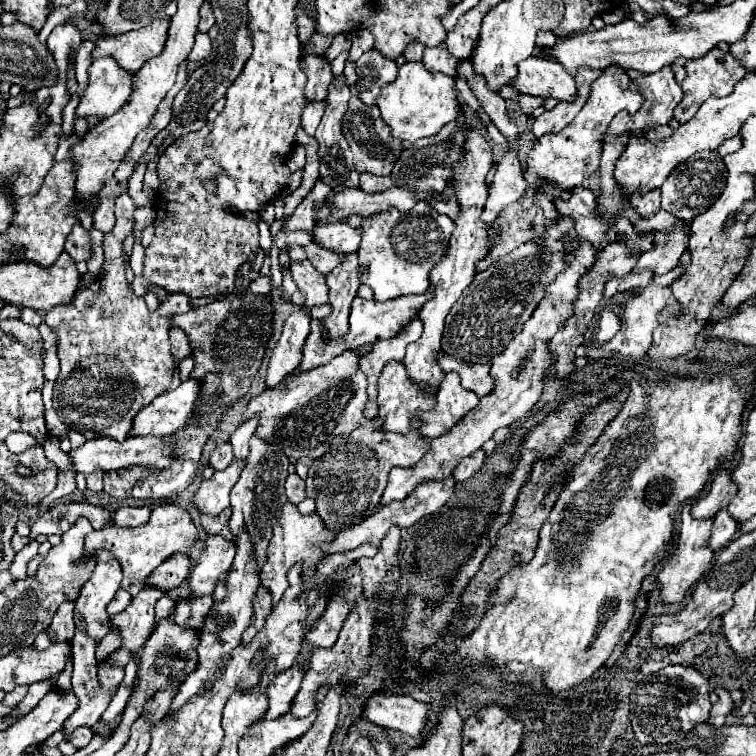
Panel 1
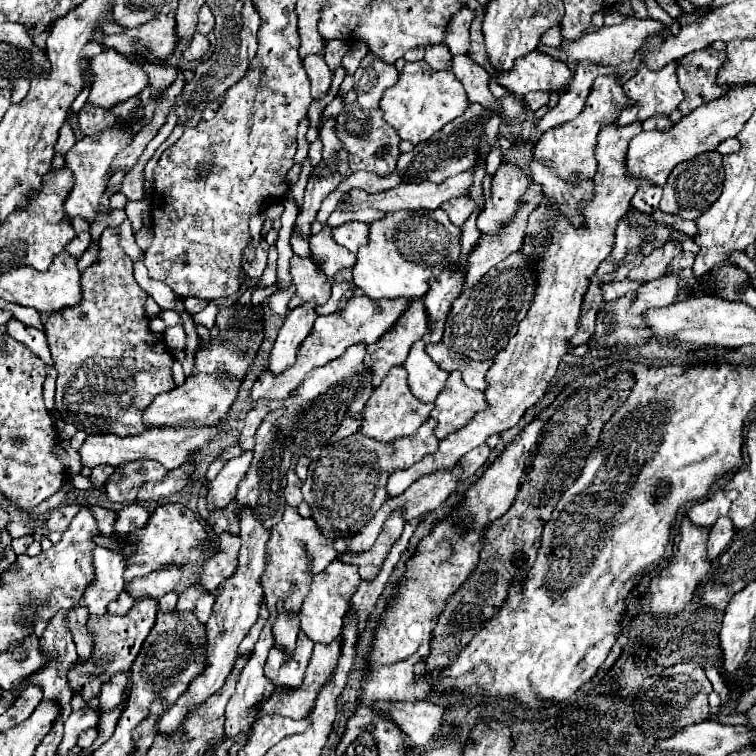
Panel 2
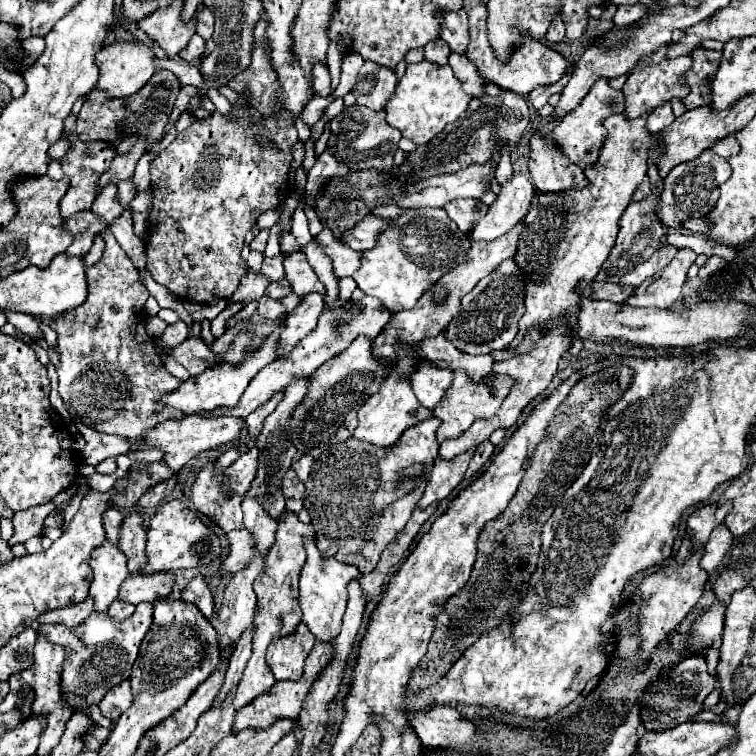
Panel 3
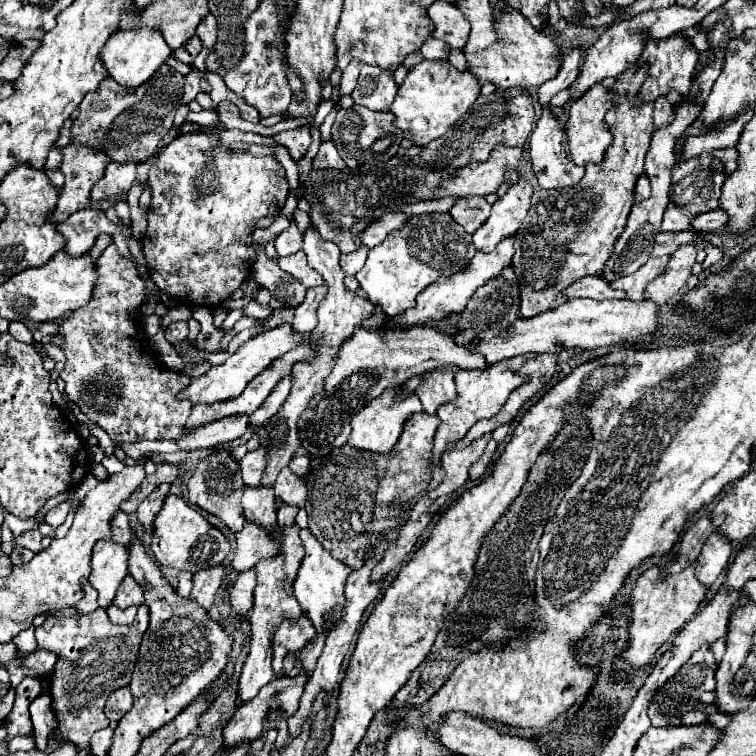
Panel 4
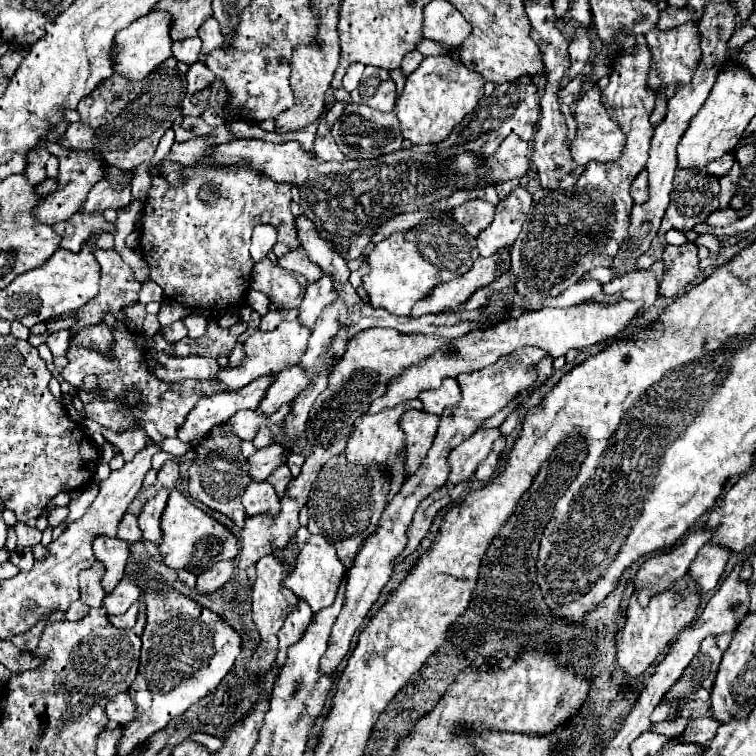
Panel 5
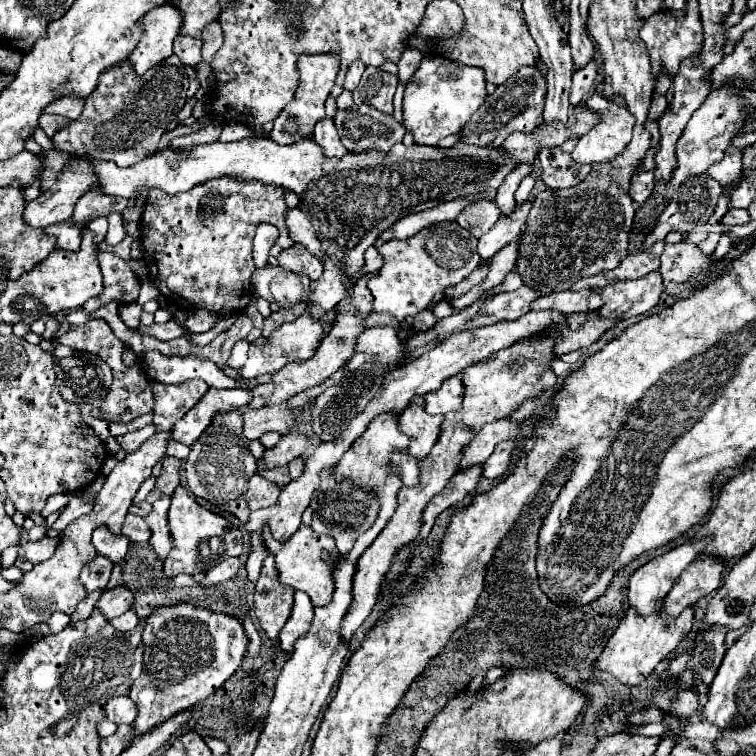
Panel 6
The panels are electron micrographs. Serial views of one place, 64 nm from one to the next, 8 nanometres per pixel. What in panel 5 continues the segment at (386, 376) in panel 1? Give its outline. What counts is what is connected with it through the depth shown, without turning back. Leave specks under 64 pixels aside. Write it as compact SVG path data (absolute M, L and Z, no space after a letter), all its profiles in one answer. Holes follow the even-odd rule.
M419 398L408 400L396 408L384 408L382 412L378 414L364 414L360 418L356 418L354 422L354 428L352 428L352 434L348 438L348 444L346 444L346 454L348 454L348 462L354 462L362 468L368 468L370 464L378 464L382 468L388 468L390 476L392 476L392 490L388 494L388 500L398 494L398 490L402 488L404 484L404 432L400 428L400 416L406 412L406 410L422 410L423 404Z

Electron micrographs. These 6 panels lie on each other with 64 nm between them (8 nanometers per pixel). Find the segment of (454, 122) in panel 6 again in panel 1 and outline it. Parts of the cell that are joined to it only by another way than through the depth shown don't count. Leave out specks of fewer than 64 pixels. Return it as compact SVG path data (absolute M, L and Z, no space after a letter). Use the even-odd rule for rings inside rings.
M406 62L400 66L396 80L380 90L376 106L380 108L384 124L392 128L392 136L406 142L416 142L420 138L438 134L442 126L456 120L460 114L454 78L440 72L428 72L422 62Z

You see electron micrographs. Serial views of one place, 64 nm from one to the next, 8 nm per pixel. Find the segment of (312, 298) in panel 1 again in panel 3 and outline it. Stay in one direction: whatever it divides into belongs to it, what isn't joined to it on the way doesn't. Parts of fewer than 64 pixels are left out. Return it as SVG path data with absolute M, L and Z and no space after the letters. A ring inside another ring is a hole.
M292 252L288 258L284 258L284 270L298 296L308 296L312 292L324 294L324 284L318 280L316 272L312 272L304 252Z

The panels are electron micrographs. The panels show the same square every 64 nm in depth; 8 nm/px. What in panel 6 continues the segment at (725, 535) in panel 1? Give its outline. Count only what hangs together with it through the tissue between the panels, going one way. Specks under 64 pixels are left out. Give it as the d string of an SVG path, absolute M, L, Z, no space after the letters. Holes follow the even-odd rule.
M698 556L674 584L666 596L664 614L676 618L688 604L696 604L706 594L720 586L724 572L724 560L712 560L710 556Z

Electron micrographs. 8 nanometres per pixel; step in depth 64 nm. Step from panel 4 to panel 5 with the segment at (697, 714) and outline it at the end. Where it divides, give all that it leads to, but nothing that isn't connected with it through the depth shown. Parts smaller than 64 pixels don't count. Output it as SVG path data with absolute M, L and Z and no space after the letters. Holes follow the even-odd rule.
M678 717L675 720L663 721L660 723L652 723L649 731L662 734L666 737L677 736L681 734L687 725L691 722L691 719L686 717Z

